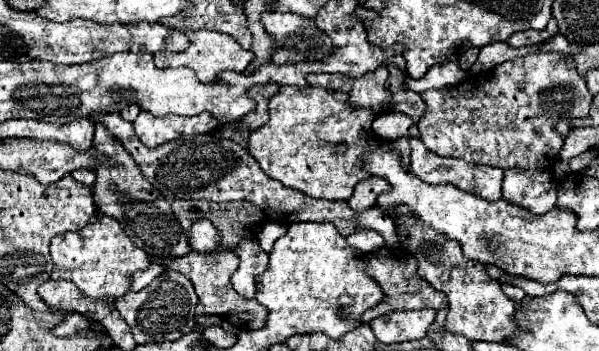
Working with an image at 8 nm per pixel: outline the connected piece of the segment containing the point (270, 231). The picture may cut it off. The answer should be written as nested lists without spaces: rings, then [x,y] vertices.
[[[267,222],[261,232],[259,232],[259,244],[265,252],[271,252],[273,250],[273,244],[277,238],[281,238],[283,234],[287,232],[287,226],[285,224],[277,224],[277,222]]]

